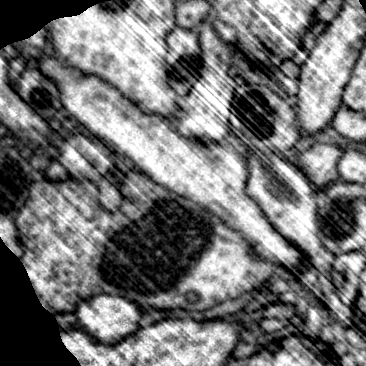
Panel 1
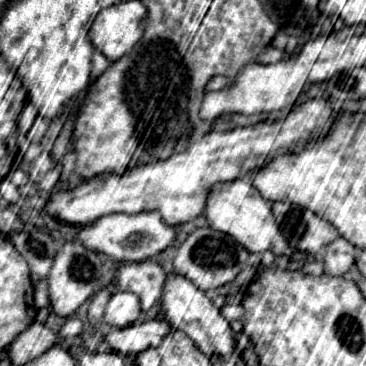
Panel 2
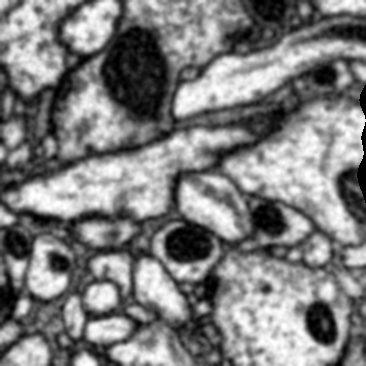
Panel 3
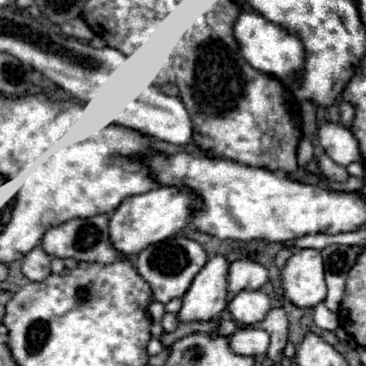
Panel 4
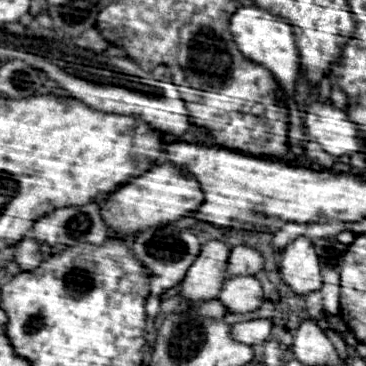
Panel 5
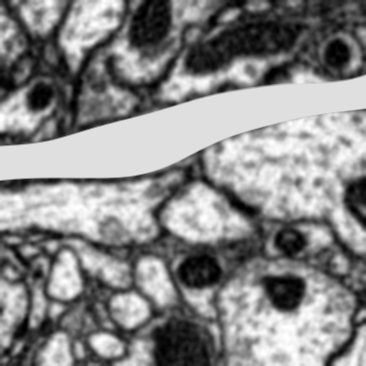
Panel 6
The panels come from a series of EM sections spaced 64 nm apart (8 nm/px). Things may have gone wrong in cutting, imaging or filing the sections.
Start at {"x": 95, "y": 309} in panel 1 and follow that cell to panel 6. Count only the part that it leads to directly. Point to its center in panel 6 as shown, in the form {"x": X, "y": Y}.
{"x": 94, "y": 16}

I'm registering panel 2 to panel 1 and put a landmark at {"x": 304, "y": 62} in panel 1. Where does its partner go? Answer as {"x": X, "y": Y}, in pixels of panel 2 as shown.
{"x": 237, "y": 325}

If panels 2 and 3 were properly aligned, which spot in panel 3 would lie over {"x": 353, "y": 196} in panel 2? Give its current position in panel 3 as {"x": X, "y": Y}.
{"x": 331, "y": 190}

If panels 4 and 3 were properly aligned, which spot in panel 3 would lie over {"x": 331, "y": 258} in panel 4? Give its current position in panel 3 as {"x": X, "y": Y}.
{"x": 21, "y": 242}

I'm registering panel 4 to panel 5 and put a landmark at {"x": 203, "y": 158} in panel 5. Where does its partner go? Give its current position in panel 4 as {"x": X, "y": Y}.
{"x": 214, "y": 170}

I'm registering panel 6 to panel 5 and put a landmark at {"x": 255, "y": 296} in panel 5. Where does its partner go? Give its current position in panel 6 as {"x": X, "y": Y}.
{"x": 114, "y": 314}

